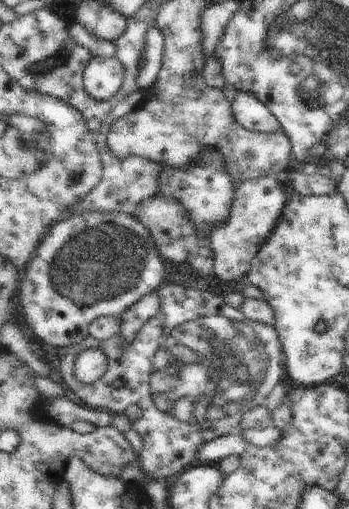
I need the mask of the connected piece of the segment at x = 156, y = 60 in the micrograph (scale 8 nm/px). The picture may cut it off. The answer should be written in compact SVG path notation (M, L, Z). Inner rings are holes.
M156 24L148 31L146 58L142 66L138 83L144 90L152 90L153 86L158 82L165 57L165 46L167 38L163 31Z

